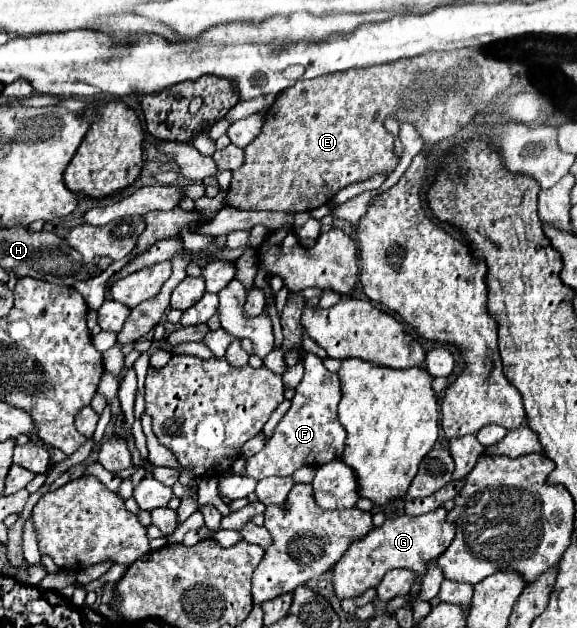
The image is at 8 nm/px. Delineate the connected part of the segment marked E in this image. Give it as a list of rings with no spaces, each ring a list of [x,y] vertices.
[[[478,48],[430,52],[394,64],[352,68],[314,80],[300,80],[292,88],[280,92],[272,108],[266,112],[262,132],[244,150],[242,168],[232,172],[234,176],[226,194],[226,204],[238,210],[276,212],[304,212],[328,204],[344,186],[396,168],[398,158],[394,154],[394,136],[384,128],[384,118],[388,114],[394,114],[400,122],[414,122],[424,142],[440,142],[454,136],[460,130],[460,124],[468,124],[478,114],[480,106],[506,90],[510,82],[512,72],[508,62],[490,58]]]

